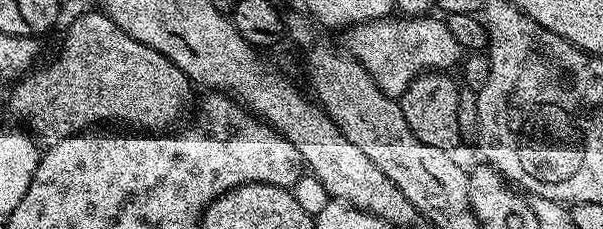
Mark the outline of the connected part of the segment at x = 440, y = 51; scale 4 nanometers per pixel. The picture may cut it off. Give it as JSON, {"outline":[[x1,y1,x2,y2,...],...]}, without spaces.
{"outline":[[388,16,378,18,372,22,362,22,356,26,350,27,346,31,347,43,346,49,356,56,365,57,365,65,369,76,382,90,393,99,400,99,403,93,409,88,409,84,415,81,421,74,428,72,451,72,462,63,465,57,465,51,461,44,457,44,457,39,453,32,449,32,446,21,442,17,431,18,432,16]]}

